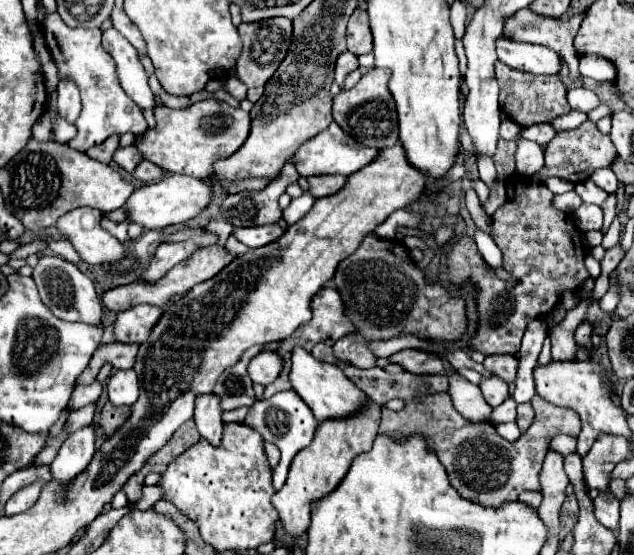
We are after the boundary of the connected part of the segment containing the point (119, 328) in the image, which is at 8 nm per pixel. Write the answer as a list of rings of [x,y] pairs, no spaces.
[[[139,304],[135,308],[119,312],[113,322],[115,340],[123,342],[123,344],[127,344],[127,342],[141,344],[143,340],[149,338],[149,332],[161,314],[163,314],[161,308],[149,306],[149,304]]]

